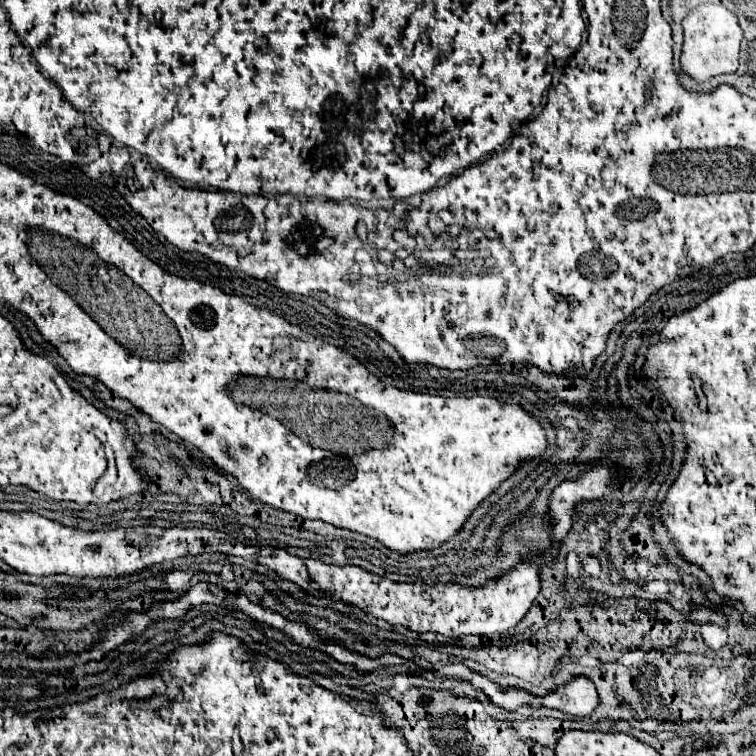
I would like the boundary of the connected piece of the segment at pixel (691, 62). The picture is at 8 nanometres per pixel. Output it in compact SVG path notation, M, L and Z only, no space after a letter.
M704 3L696 9L692 9L684 19L684 49L682 49L682 69L696 81L706 81L716 75L734 73L738 69L738 57L740 57L740 41L744 37L744 31L738 23L736 13L728 11L720 3Z

